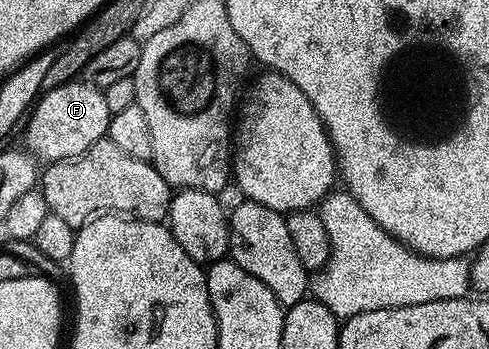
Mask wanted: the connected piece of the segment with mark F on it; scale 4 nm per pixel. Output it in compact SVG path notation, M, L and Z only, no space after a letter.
M71 80L68 84L52 88L40 98L42 100L31 108L24 125L24 147L38 161L74 160L95 146L95 142L106 139L111 114L107 110L105 93L96 84Z

